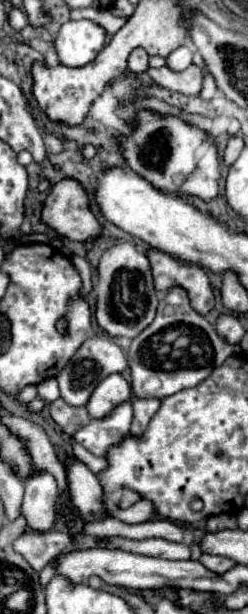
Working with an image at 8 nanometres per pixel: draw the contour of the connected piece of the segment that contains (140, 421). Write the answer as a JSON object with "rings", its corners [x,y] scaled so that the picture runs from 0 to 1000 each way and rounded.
{"rings":[[[581,648],[581,651],[548,651],[540,655],[540,684],[532,684],[532,697],[524,707],[532,710],[565,710],[597,687],[613,684],[613,678],[637,671],[645,664],[645,651],[637,648]]]}

